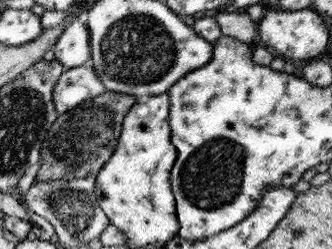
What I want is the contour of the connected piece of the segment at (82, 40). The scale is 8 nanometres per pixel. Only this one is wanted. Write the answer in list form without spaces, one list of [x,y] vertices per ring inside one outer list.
[[[84,16],[73,18],[65,25],[57,43],[52,47],[55,60],[61,62],[66,69],[83,66],[91,56],[91,34]]]

